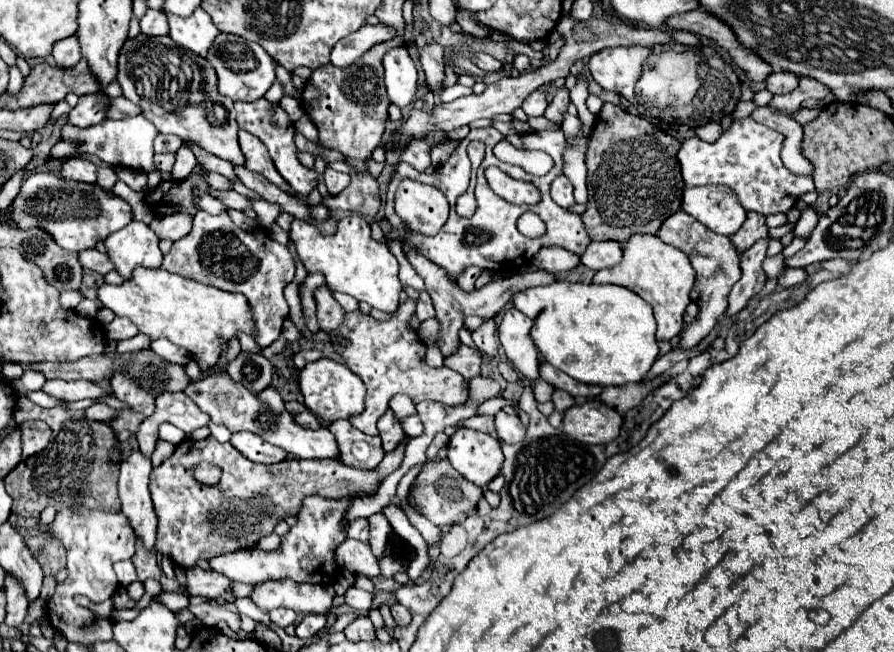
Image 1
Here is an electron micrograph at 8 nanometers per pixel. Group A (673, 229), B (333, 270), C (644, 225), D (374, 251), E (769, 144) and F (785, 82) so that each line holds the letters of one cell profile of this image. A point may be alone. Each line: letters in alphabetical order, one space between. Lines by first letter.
A
B D
C
E
F

